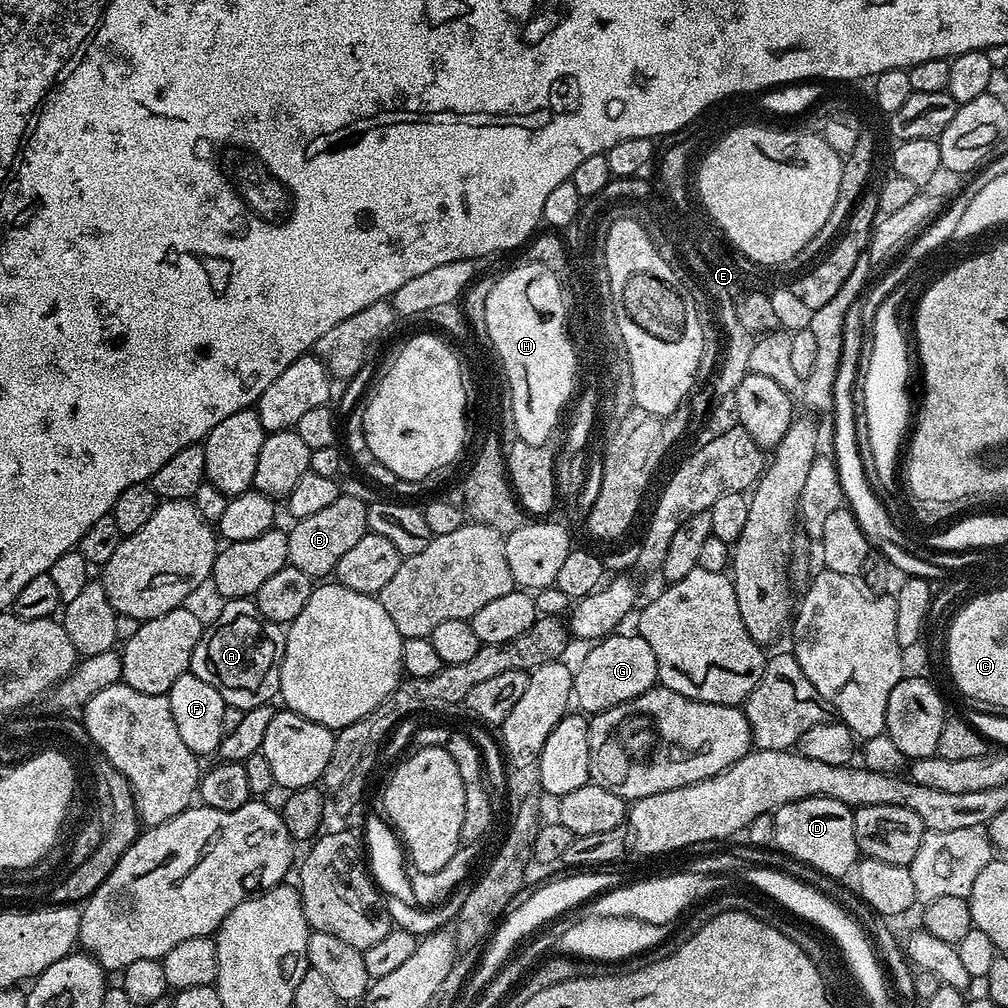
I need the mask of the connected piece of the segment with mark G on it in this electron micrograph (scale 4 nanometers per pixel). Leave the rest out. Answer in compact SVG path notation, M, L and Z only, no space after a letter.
M613 634L605 636L603 640L597 640L592 648L580 660L580 665L575 665L572 678L572 698L575 707L584 714L595 714L602 710L610 710L610 706L618 706L622 702L630 702L638 698L638 694L646 694L646 690L657 687L658 662L654 662L654 650L638 634L632 636L620 636Z

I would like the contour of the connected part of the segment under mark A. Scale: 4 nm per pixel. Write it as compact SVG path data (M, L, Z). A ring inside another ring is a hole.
M251 599L229 600L221 605L220 613L194 646L191 672L202 682L210 682L225 704L238 706L245 713L254 706L272 704L280 691L285 629L265 618Z

